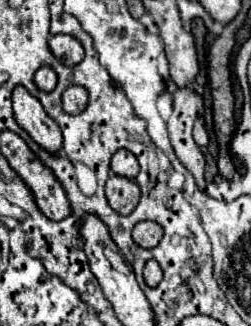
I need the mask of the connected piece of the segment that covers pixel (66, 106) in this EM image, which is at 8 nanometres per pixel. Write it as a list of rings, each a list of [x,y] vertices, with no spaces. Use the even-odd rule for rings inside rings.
[[[69,86],[63,92],[63,110],[67,114],[79,114],[87,106],[87,90],[81,86]]]

